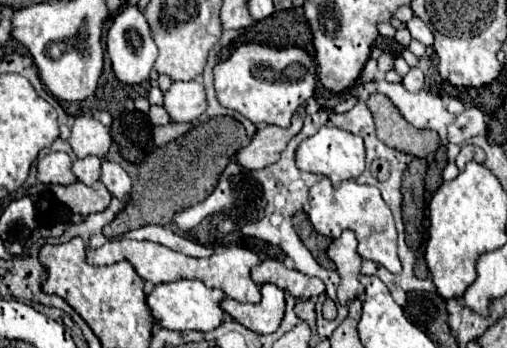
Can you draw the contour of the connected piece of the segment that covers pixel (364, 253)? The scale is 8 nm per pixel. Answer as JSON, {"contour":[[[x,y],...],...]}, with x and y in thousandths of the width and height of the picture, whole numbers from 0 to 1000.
{"contour":[[[647,514],[627,520],[611,543],[611,641],[615,652],[651,687],[663,687],[679,658],[690,658],[702,670],[710,739],[742,750],[757,761],[769,784],[793,779],[789,744],[781,733],[781,658],[769,595],[757,583],[750,549],[734,532],[710,532],[702,520],[675,520],[667,537],[659,537]]]}

